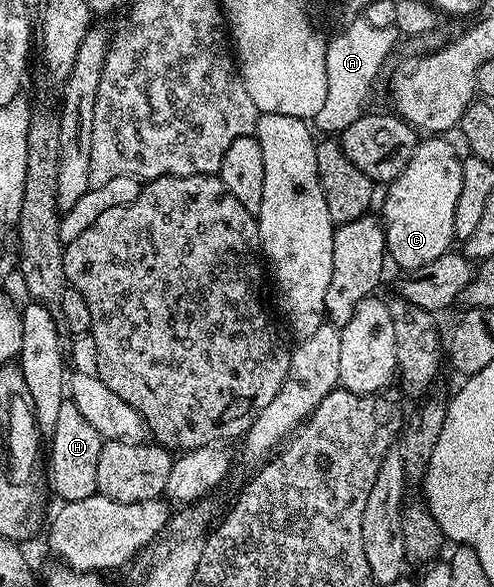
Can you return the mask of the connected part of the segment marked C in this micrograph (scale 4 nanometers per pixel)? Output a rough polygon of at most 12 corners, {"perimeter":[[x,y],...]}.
{"perimeter":[[417,142],[380,221],[399,270],[451,252],[462,157]]}

